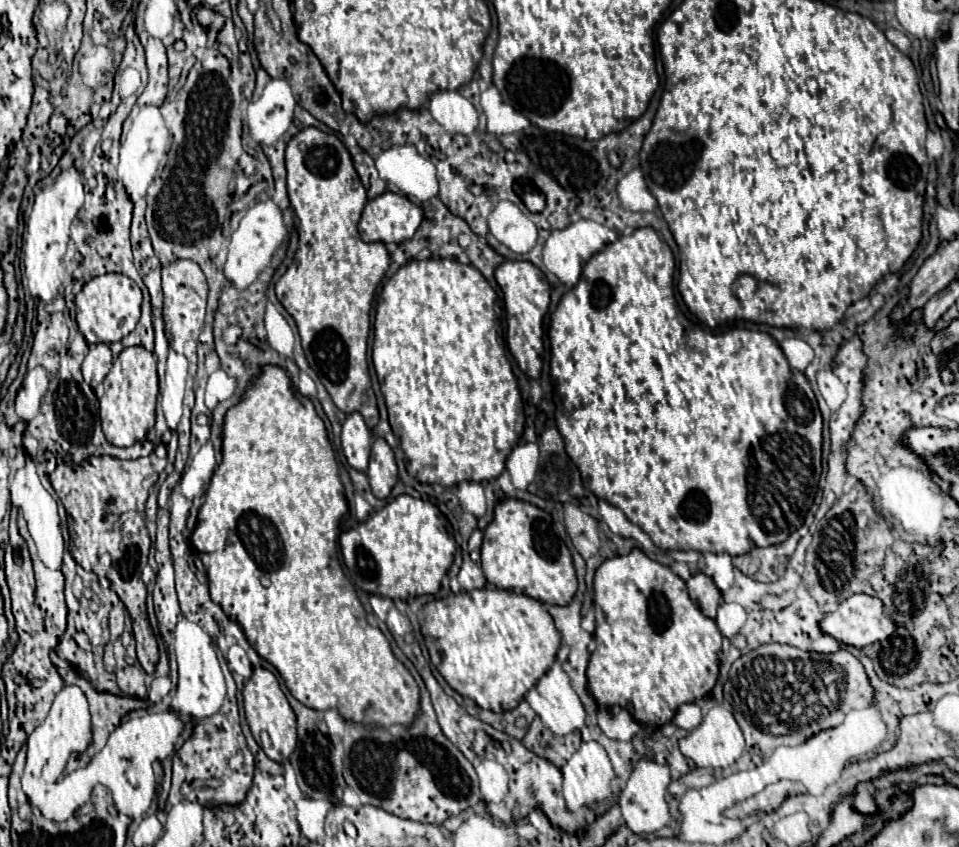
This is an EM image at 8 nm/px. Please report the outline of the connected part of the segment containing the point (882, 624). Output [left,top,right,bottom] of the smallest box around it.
[818,594,894,648]

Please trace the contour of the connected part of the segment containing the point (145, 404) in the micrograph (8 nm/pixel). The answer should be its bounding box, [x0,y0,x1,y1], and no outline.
[99,346,158,446]

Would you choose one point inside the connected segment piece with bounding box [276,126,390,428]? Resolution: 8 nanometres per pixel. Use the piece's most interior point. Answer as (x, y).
(328, 288)

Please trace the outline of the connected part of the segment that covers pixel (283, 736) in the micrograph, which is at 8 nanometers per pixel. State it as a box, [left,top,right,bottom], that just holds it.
[242,666,296,762]

